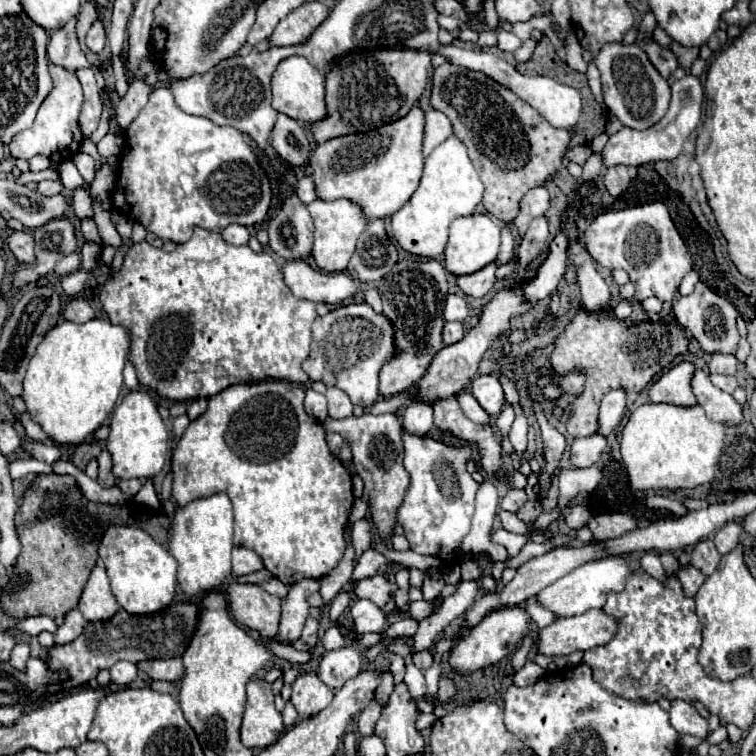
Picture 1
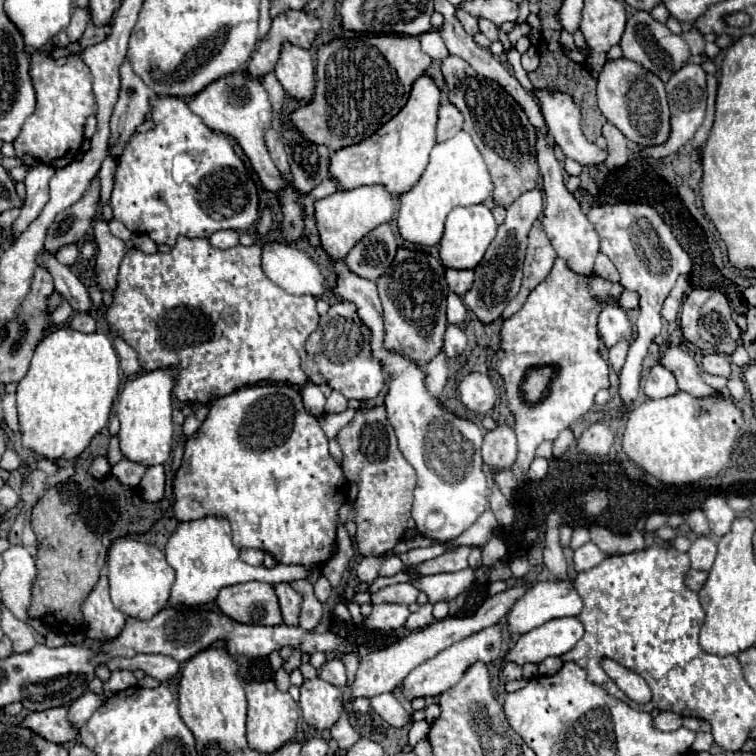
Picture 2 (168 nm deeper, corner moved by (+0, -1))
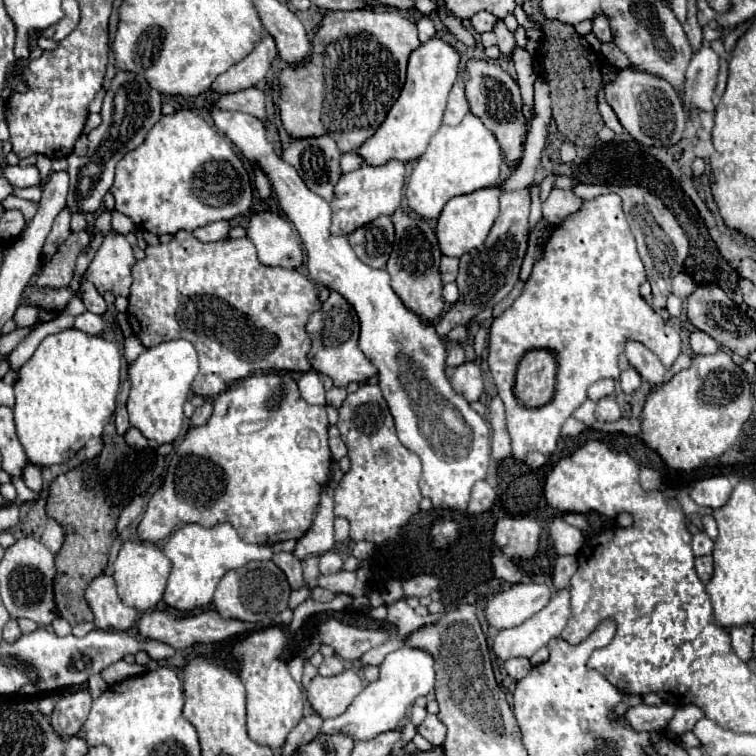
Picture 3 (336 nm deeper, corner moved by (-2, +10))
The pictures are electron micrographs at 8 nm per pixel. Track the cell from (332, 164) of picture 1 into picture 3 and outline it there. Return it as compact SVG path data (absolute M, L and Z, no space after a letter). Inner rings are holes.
M433 37L427 43L419 45L411 57L409 57L409 67L407 67L407 81L403 85L403 91L391 111L387 113L385 121L377 129L377 133L367 139L357 153L365 159L369 165L383 165L391 159L399 161L413 161L419 159L427 145L429 139L437 133L441 127L447 95L457 81L457 71L459 71L459 61L461 55L457 53L455 47L451 47L447 41L441 37Z

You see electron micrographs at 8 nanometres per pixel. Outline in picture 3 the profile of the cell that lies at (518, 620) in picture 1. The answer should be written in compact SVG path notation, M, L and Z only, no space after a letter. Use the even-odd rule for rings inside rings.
M401 647L393 653L389 653L383 663L379 665L379 679L371 681L345 709L345 713L325 719L321 733L335 735L345 733L355 743L357 741L371 741L379 733L397 729L407 715L407 709L413 707L415 699L421 695L427 695L433 691L435 683L435 669L433 669L433 657L421 649L413 647Z

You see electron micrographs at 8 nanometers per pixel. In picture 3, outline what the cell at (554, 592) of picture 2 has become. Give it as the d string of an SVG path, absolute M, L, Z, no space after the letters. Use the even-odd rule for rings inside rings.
M517 583L485 601L485 619L495 629L521 625L533 613L541 611L549 601L549 589L543 583Z

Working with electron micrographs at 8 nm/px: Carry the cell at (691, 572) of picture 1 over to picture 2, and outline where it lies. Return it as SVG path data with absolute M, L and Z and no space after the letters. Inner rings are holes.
M689 570L687 576L685 576L685 586L691 588L691 590L695 590L695 592L699 592L701 586L705 584L705 580L707 580L707 572L701 572L701 570Z

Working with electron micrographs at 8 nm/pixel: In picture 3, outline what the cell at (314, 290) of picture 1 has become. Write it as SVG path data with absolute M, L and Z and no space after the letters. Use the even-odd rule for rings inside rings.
M263 211L251 215L247 237L257 247L259 261L267 267L297 269L303 261L299 235L280 214Z

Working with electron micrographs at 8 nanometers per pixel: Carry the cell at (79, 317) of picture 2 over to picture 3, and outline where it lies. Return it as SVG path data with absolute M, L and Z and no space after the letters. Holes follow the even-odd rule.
M83 313L75 319L75 329L83 329L83 333L91 333L91 335L101 335L103 333L103 319L99 315L93 313Z

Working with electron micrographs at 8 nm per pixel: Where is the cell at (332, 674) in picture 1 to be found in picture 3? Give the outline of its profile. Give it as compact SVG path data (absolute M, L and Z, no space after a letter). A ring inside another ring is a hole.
M337 655L325 659L325 661L319 665L319 675L323 675L323 677L339 675L341 671L345 671L345 665L343 665L343 661L341 661Z

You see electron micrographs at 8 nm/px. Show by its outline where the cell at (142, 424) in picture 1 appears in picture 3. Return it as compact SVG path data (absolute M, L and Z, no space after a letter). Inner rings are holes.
M173 339L147 349L129 367L131 393L127 401L129 423L137 427L149 441L159 445L171 443L181 433L183 405L191 393L191 383L199 373L195 347L187 339Z

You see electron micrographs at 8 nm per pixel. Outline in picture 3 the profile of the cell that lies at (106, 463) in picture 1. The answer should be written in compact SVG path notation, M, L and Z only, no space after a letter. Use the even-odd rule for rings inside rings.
M125 407L115 411L115 427L117 427L119 435L123 435L129 429L129 419L127 419L127 409Z

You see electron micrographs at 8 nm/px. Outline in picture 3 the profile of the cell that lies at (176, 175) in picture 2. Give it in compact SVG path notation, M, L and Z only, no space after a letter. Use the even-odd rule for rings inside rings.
M181 109L175 115L163 115L157 125L147 133L145 141L129 151L117 165L113 187L109 189L115 197L115 209L133 219L139 229L151 231L155 235L177 233L181 229L195 231L213 221L233 219L243 215L251 207L251 181L241 159L231 149L229 141L211 127L201 115Z

